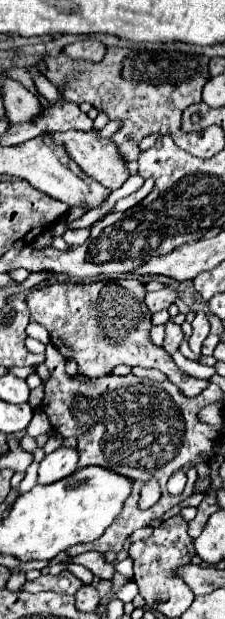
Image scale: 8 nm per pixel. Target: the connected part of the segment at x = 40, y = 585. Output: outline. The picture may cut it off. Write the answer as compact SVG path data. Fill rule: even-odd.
M63 572L59 576L39 576L37 580L33 582L27 582L23 590L27 592L45 592L45 590L51 590L51 592L59 592L59 594L75 594L79 588L83 586L83 582L69 574L69 572Z

